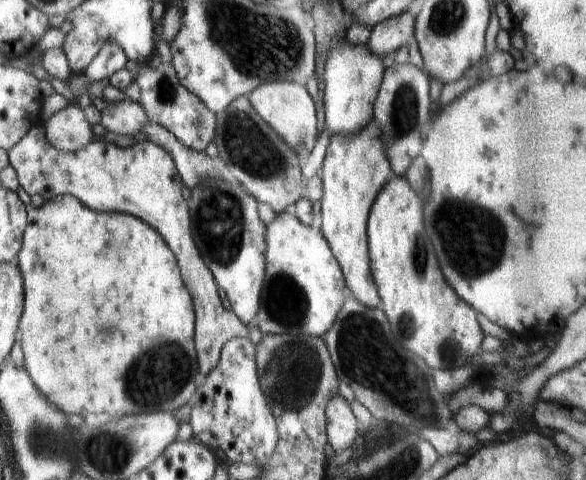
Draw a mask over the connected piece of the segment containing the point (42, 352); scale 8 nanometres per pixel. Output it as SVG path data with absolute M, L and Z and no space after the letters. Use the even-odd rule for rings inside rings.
M63 194L53 197L45 202L45 205L33 209L33 217L26 229L26 239L23 243L23 255L19 255L16 267L23 271L23 283L27 283L27 315L23 315L20 324L21 345L24 353L24 364L33 383L39 387L39 391L61 411L65 413L77 413L81 417L89 413L107 413L113 417L123 415L139 415L139 413L153 413L155 411L155 399L157 399L157 411L173 411L185 405L198 388L200 381L199 364L196 358L194 346L194 325L196 313L194 303L191 301L189 291L185 289L185 283L181 279L181 271L177 267L177 261L173 253L169 251L167 243L159 237L155 229L151 229L145 221L139 221L137 217L123 215L123 213L99 213L87 209L80 199L75 196ZM107 223L115 225L115 229L107 229ZM87 325L93 329L87 333ZM91 339L91 347L87 347L87 341Z

